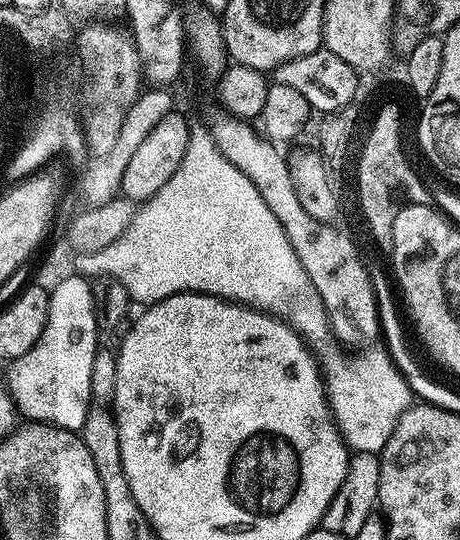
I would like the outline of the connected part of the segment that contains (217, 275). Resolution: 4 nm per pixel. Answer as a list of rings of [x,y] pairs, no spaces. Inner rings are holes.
[[[190,131],[187,154],[179,162],[179,170],[171,174],[163,190],[159,190],[134,211],[130,224],[123,230],[120,239],[103,253],[106,273],[117,280],[127,290],[134,305],[148,306],[166,300],[180,292],[201,292],[204,296],[220,296],[235,304],[276,317],[284,322],[301,338],[312,346],[311,352],[319,361],[319,372],[323,377],[325,395],[329,402],[329,411],[337,429],[344,436],[355,436],[359,424],[365,420],[367,404],[365,396],[357,396],[357,380],[349,380],[349,364],[341,364],[341,356],[336,348],[326,342],[330,339],[329,313],[320,294],[315,290],[303,262],[295,254],[279,218],[267,210],[267,202],[259,198],[259,190],[219,150],[206,131]]]

